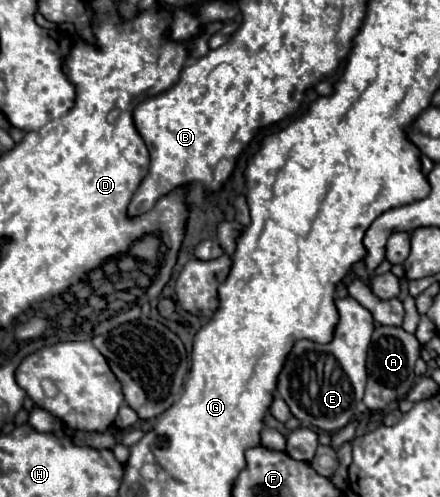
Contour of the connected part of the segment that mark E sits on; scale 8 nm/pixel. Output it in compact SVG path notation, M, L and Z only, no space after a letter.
M336 299L340 321L334 341L318 345L314 341L298 341L286 359L278 377L278 395L288 403L292 415L322 431L338 431L350 423L366 387L366 349L374 331L374 319L356 299Z

